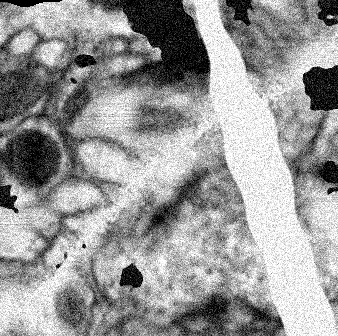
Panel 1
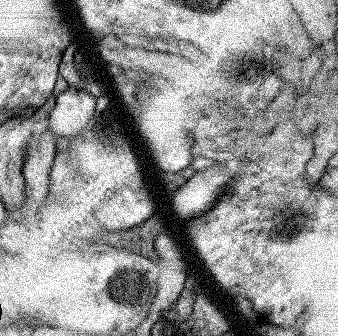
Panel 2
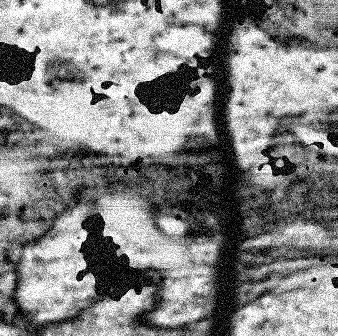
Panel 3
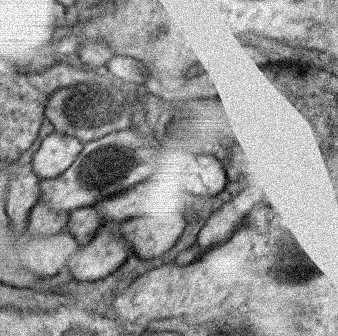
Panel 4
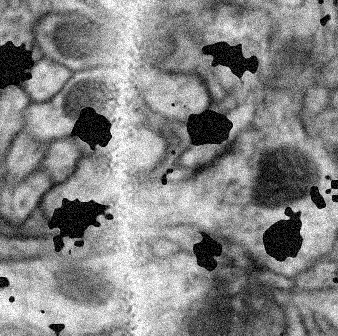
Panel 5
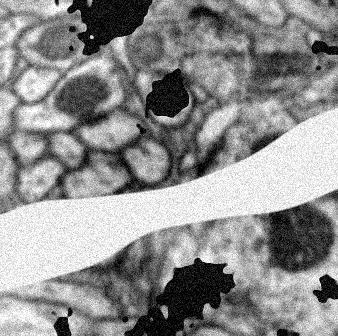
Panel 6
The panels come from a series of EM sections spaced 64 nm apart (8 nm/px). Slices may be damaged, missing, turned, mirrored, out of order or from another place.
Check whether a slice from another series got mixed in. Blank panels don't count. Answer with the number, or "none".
3

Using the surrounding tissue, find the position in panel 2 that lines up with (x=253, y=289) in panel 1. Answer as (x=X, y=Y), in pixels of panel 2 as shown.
(x=263, y=291)

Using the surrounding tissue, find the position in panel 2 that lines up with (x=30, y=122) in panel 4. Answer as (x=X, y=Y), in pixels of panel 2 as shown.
(x=46, y=80)

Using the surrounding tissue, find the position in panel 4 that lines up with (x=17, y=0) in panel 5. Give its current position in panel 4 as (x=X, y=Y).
(x=24, y=78)

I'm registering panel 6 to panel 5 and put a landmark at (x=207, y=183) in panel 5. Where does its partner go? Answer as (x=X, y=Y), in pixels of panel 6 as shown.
(x=225, y=229)

